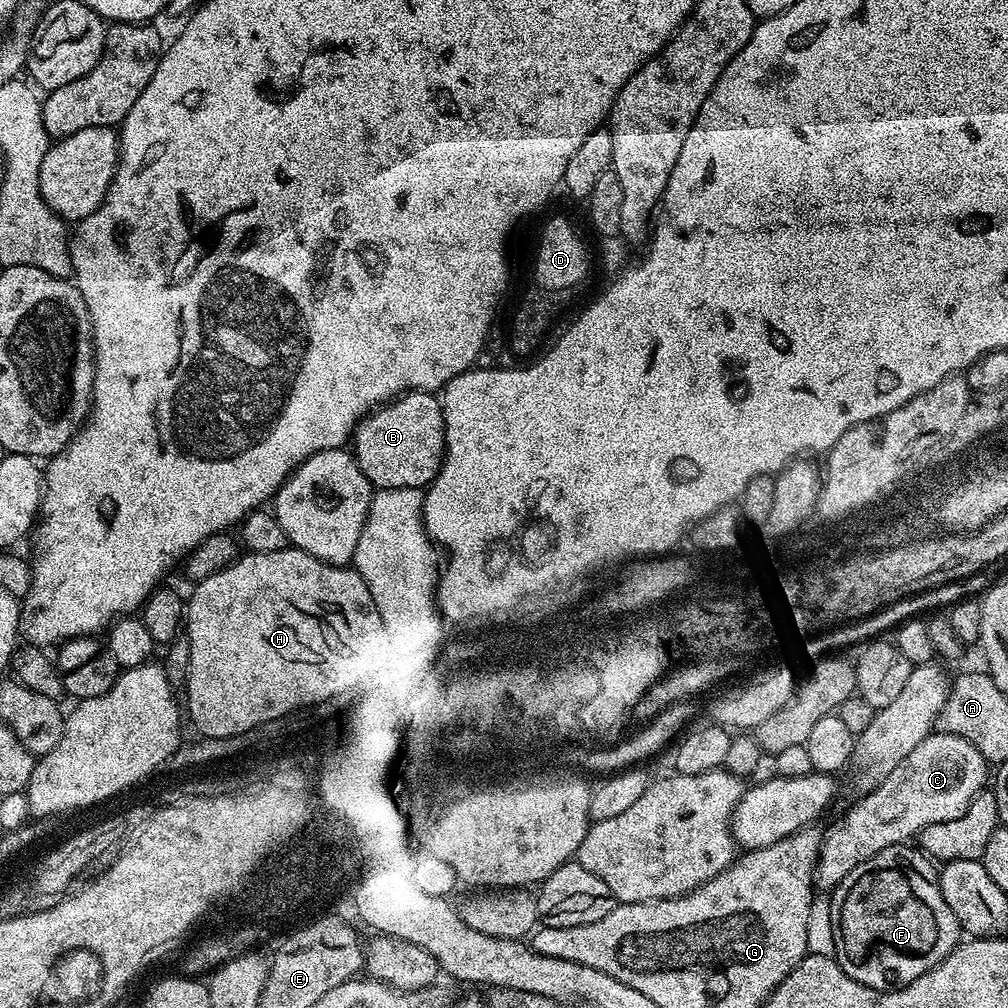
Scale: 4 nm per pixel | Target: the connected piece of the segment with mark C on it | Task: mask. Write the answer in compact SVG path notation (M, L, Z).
M933 731L932 735L918 742L918 746L914 746L914 750L910 750L910 754L906 754L906 758L902 758L902 762L898 762L890 774L886 774L884 781L873 792L861 795L861 800L841 818L840 824L834 825L823 835L820 857L816 859L815 887L825 890L836 888L842 878L854 870L854 866L874 858L874 854L895 844L911 841L911 836L912 839L919 837L920 832L926 830L926 826L934 826L934 822L954 822L954 818L962 818L970 802L974 802L974 798L985 791L987 784L984 783L987 780L989 783L990 765L974 744L958 734Z

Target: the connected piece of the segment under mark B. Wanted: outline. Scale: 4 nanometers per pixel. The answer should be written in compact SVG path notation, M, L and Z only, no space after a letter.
M405 392L368 413L356 426L354 455L373 489L427 489L444 462L444 405L430 392Z

